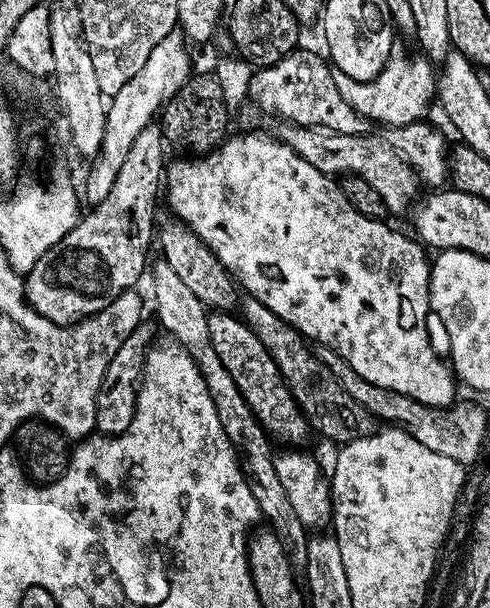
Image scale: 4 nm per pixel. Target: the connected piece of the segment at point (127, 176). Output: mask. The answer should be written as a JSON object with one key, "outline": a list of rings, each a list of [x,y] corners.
{"outline":[[[158,122],[145,125],[133,142],[132,149],[121,167],[120,175],[113,183],[109,195],[100,204],[92,206],[80,218],[75,228],[61,238],[61,241],[41,254],[40,260],[25,275],[25,294],[27,304],[41,317],[54,323],[70,325],[80,323],[82,319],[104,311],[122,291],[132,290],[135,282],[143,275],[147,267],[147,250],[153,247],[153,232],[157,227],[157,210],[155,211],[155,194],[160,194],[161,184],[165,179],[165,162],[163,163],[165,136]]]}

